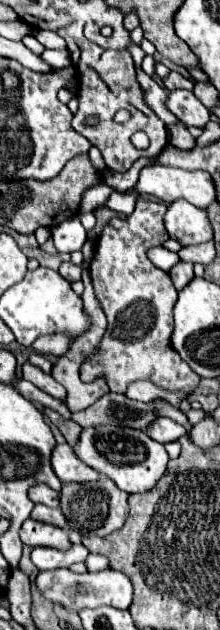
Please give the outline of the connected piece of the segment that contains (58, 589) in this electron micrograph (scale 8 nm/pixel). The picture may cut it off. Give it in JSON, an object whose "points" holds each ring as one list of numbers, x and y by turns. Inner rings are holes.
{"points":[[68,568,62,570,48,570,40,572,36,578,38,590,52,602,58,602,70,610,82,610,82,608,98,608,98,606,114,606,120,610,130,608,132,604,132,582,128,576,116,570,102,570,102,572,84,572,76,574]]}

